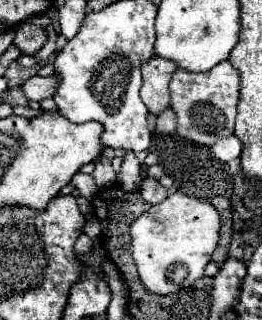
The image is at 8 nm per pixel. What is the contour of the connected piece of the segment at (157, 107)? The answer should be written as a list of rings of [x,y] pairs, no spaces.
[[[157,55],[143,63],[141,99],[153,113],[161,113],[169,105],[169,81],[175,69],[177,69],[175,61],[167,61]]]

